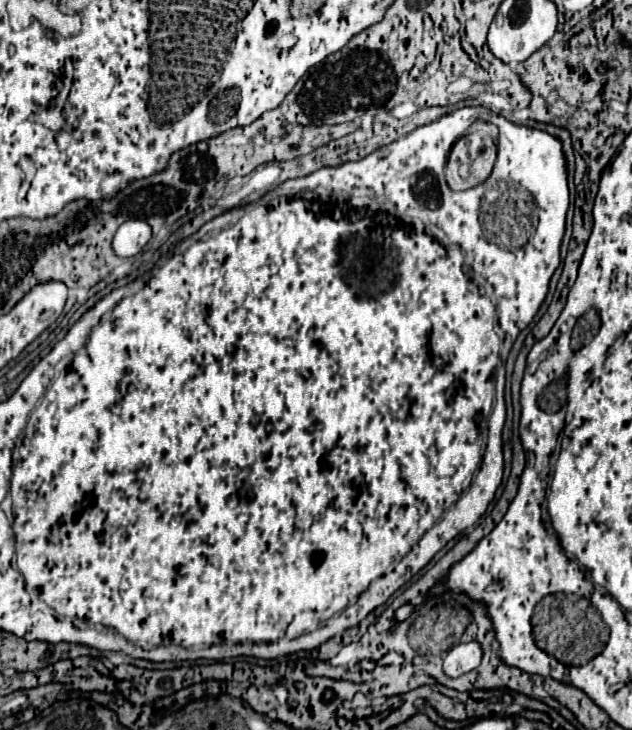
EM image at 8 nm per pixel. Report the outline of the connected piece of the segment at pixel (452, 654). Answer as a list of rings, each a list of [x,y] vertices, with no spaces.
[[[470,641],[470,643],[462,643],[462,645],[456,645],[448,651],[448,655],[444,657],[444,663],[442,663],[442,671],[448,675],[448,677],[460,677],[472,669],[476,669],[482,661],[482,649],[476,641]]]

